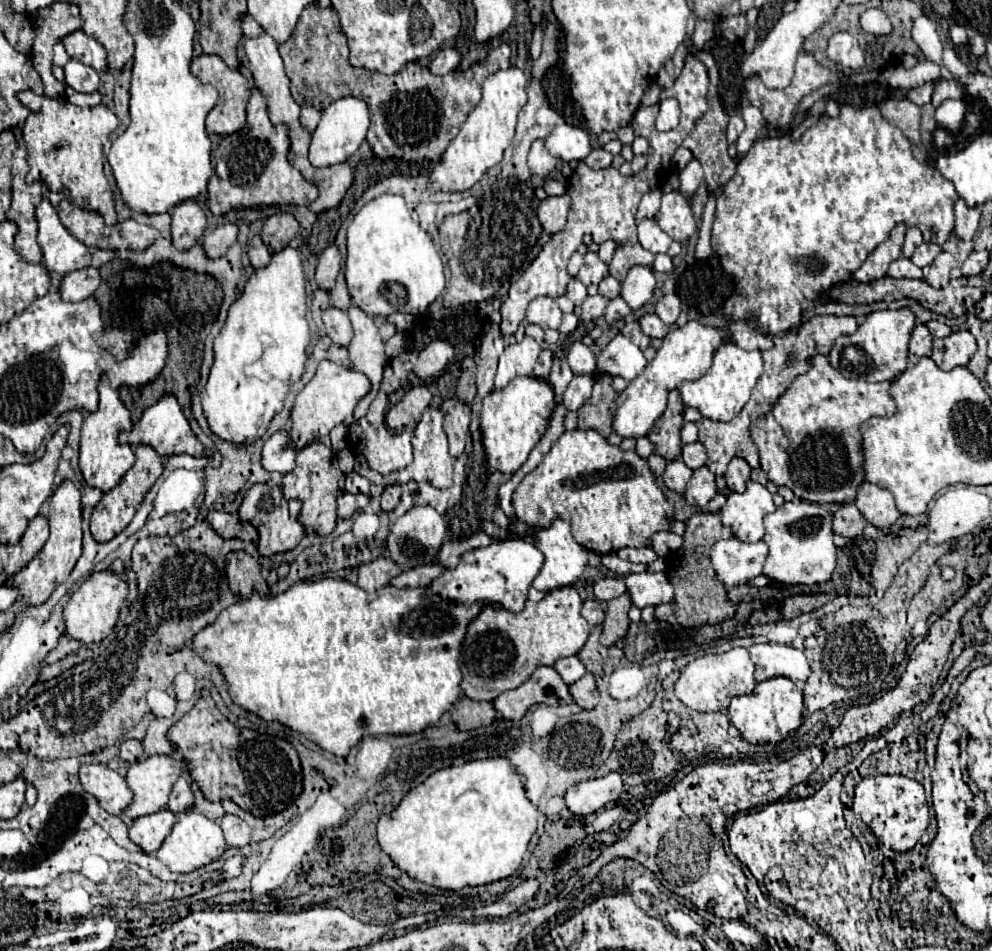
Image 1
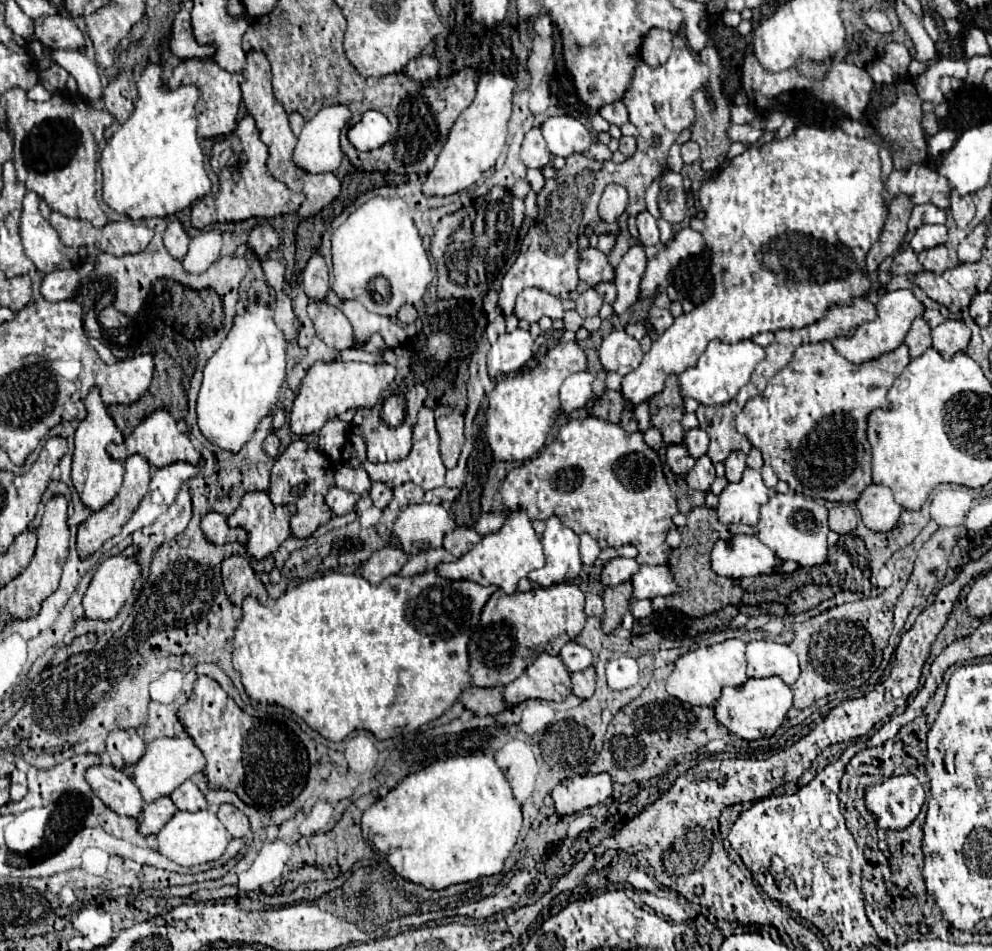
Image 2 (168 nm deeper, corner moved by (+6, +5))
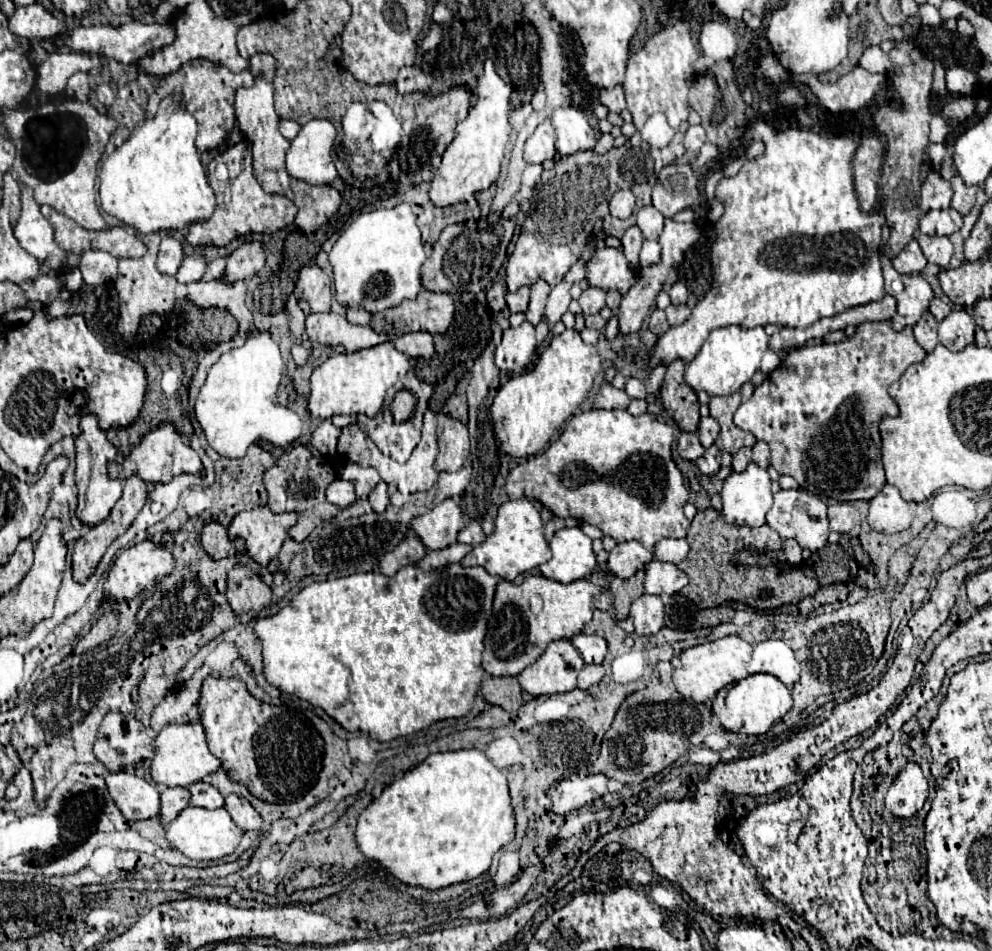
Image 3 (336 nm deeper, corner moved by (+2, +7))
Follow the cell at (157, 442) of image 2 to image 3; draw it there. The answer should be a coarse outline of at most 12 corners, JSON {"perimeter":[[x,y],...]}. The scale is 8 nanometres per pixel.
{"perimeter":[[171,422],[151,428],[115,478],[167,482],[201,474],[199,454]]}

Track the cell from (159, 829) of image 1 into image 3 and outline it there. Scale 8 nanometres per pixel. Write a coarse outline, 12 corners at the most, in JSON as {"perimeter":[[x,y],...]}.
{"perimeter":[[187,788],[161,792],[161,824],[169,824],[189,806]]}

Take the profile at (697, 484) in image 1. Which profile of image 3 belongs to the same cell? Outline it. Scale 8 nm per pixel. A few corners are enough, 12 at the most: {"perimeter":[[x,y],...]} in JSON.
{"perimeter":[[713,444],[697,460],[701,474],[713,476],[719,472],[721,452]]}

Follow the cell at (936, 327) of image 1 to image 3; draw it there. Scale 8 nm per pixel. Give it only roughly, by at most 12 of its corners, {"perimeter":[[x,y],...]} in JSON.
{"perimeter":[[939,298],[931,302],[929,312],[937,322],[951,312],[945,302]]}

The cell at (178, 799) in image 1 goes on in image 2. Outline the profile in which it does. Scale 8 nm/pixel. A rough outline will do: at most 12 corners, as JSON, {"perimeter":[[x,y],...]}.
{"perimeter":[[191,780],[171,794],[179,810],[207,808],[205,796]]}

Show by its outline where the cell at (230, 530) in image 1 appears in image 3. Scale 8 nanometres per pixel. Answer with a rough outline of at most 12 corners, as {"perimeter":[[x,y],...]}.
{"perimeter":[[221,522],[205,524],[201,542],[215,560],[229,556],[235,542]]}

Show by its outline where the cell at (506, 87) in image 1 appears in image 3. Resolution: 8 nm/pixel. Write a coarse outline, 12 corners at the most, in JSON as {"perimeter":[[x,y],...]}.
{"perimeter":[[487,60],[431,180],[451,206],[497,180],[511,88]]}

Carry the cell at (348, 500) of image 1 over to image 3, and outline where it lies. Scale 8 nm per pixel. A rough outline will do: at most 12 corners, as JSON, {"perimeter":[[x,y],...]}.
{"perimeter":[[337,478],[327,488],[327,500],[339,508],[357,500],[353,484]]}

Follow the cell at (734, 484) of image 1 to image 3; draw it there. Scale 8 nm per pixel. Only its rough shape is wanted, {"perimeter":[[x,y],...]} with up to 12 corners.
{"perimeter":[[751,448],[733,454],[733,472],[743,472],[751,462]]}

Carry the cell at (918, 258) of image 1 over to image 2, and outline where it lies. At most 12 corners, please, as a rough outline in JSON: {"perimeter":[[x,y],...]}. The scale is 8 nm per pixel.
{"perimeter":[[923,224],[911,238],[915,254],[947,242],[945,224]]}

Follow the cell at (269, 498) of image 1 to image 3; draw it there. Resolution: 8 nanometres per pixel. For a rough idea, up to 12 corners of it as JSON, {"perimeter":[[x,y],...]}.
{"perimeter":[[267,504],[239,512],[229,536],[245,538],[247,554],[265,566],[279,554],[295,512]]}

